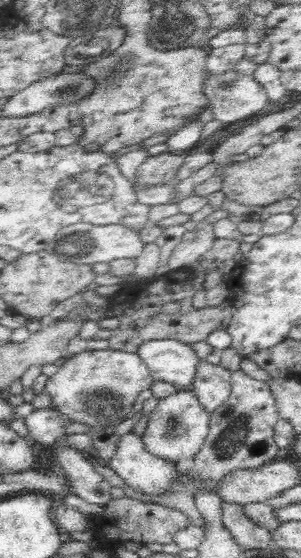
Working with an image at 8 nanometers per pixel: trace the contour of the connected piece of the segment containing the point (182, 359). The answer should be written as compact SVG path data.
M176 339L150 340L138 348L137 354L155 381L172 383L177 392L191 388L201 361L189 344Z

